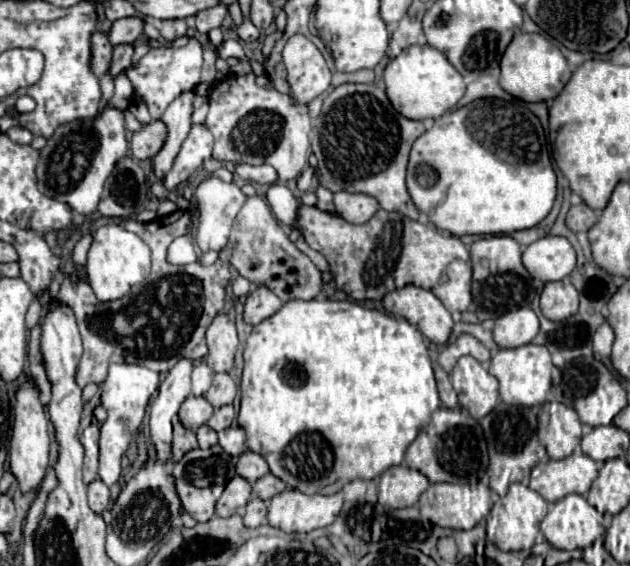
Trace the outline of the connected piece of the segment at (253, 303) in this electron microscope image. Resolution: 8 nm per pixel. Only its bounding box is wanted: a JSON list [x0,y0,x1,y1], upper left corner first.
[243,286,283,324]

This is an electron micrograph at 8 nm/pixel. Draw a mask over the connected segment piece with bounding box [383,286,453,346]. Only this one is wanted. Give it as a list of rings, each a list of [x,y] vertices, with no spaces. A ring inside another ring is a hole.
[[[405,286],[389,292],[383,298],[383,306],[387,312],[411,320],[411,324],[419,324],[419,330],[429,342],[437,346],[447,344],[453,330],[453,318],[431,290]]]

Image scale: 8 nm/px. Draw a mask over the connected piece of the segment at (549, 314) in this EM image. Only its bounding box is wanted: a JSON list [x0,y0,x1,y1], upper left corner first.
[541,280,579,320]

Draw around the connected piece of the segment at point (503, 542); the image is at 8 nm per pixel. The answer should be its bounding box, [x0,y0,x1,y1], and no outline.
[486,482,547,550]

